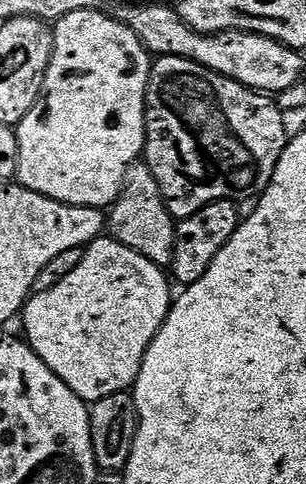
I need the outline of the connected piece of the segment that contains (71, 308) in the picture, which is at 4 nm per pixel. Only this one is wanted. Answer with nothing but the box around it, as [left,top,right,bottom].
[22,240,174,402]

